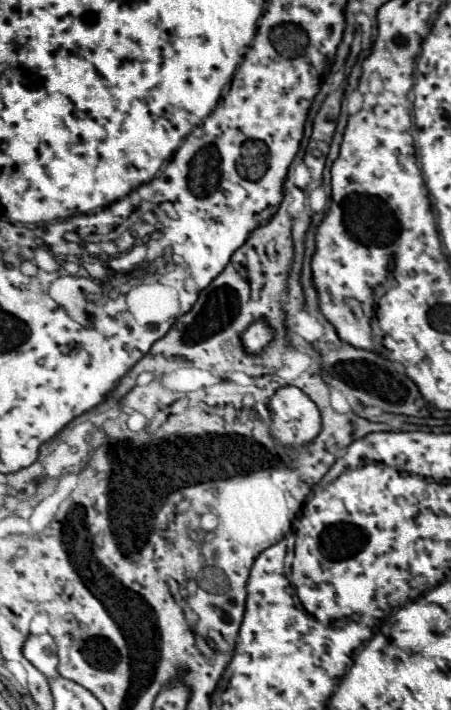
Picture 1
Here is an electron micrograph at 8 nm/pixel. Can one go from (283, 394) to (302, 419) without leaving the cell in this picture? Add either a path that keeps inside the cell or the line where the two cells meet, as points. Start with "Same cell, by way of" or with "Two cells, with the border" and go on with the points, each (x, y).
Same cell, by way of (307, 414)

